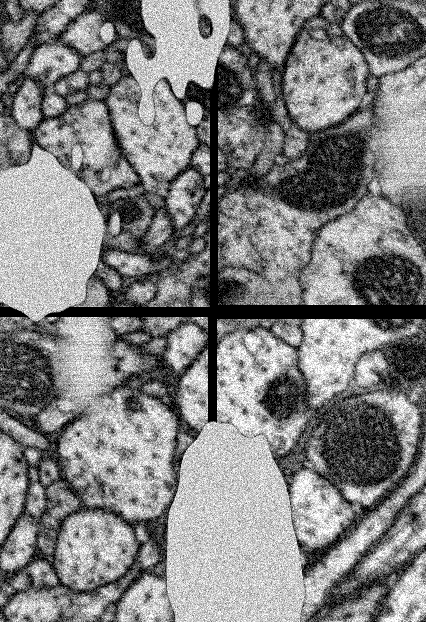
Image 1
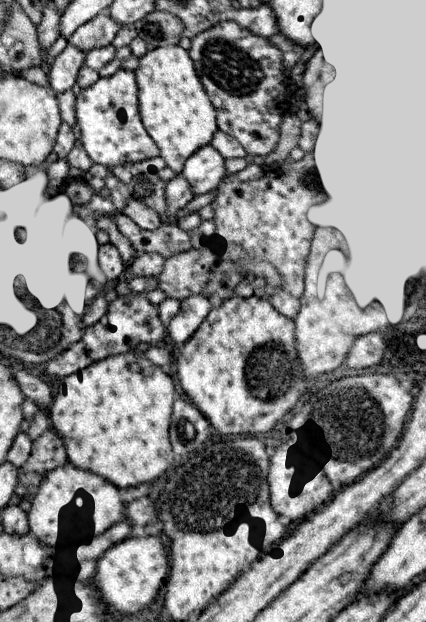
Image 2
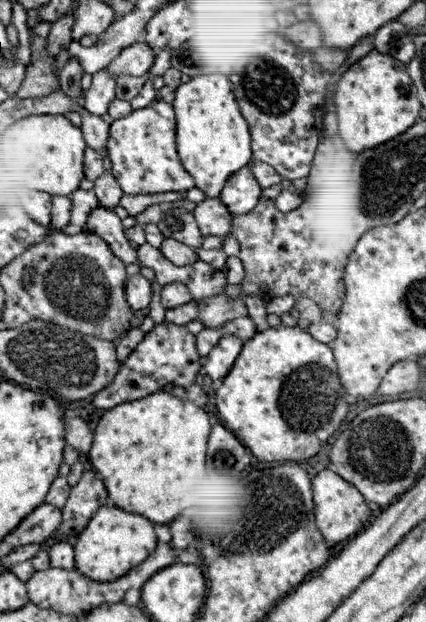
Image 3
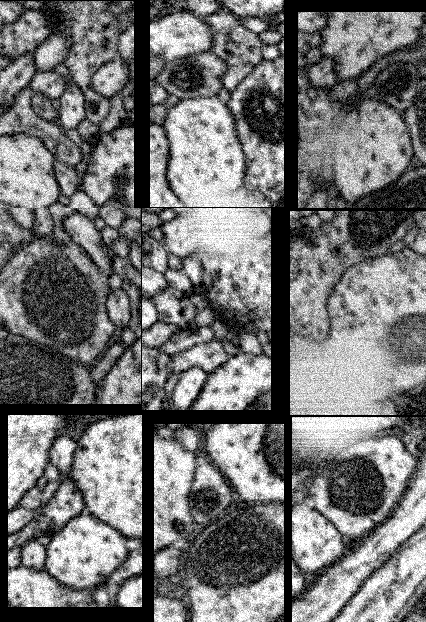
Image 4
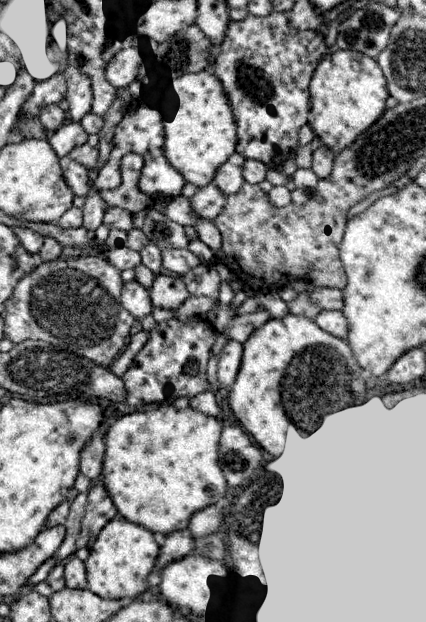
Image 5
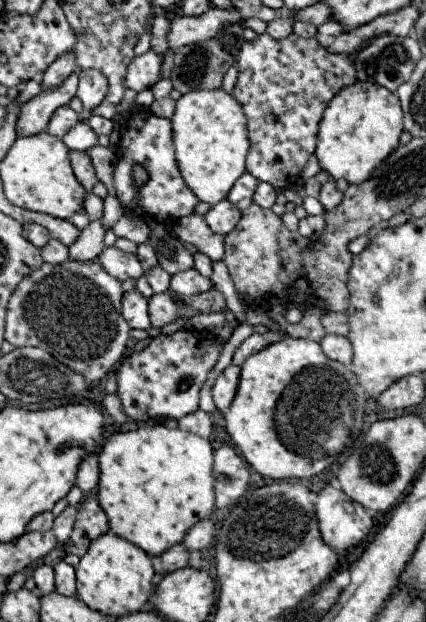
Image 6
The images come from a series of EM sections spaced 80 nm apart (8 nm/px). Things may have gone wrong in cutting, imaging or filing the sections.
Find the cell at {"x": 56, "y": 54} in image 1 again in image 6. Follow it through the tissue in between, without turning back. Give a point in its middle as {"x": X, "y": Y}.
{"x": 143, "y": 72}

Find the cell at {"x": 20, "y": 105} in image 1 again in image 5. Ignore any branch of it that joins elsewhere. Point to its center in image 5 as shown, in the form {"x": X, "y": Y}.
{"x": 78, "y": 87}

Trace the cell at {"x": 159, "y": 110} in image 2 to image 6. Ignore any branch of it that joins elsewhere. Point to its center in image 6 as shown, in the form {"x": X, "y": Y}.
{"x": 210, "y": 140}

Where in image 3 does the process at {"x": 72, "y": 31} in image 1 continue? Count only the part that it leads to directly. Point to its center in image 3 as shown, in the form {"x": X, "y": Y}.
{"x": 176, "y": 23}

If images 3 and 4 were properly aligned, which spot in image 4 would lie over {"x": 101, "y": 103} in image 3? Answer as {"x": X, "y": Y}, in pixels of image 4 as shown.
{"x": 70, "y": 123}

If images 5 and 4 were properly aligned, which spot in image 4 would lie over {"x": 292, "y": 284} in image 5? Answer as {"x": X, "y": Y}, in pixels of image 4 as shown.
{"x": 266, "y": 321}

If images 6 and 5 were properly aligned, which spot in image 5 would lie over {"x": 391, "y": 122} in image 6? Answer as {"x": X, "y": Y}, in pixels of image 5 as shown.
{"x": 375, "y": 92}

